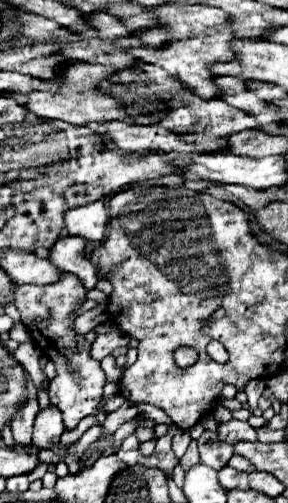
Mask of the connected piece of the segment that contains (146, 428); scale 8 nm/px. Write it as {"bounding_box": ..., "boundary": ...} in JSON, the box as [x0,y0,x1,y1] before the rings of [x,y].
{"bounding_box":[135,420,155,442],"boundary":[[[141,420],[139,426],[135,428],[135,436],[137,436],[137,440],[139,440],[139,442],[151,440],[151,438],[153,438],[153,426],[155,426],[153,420]]]}

